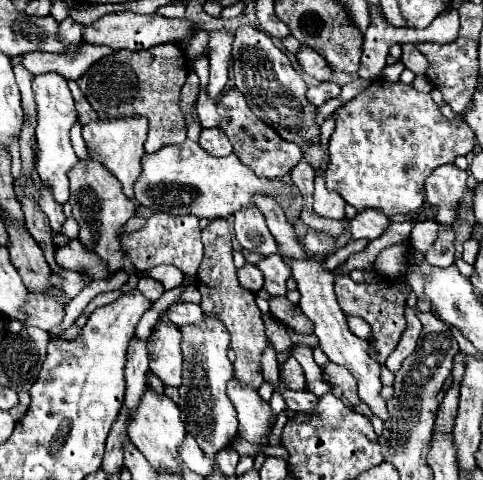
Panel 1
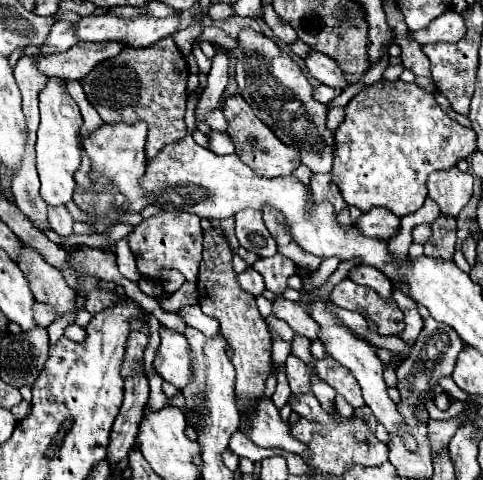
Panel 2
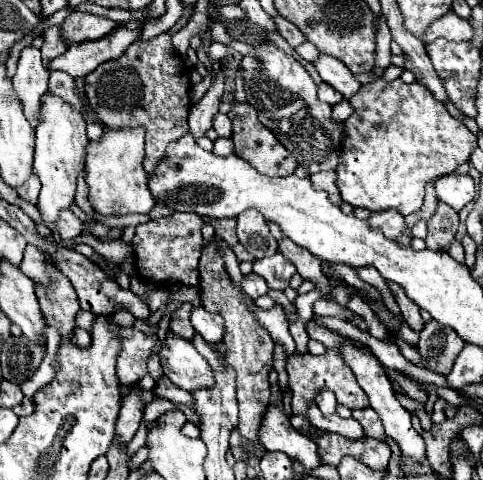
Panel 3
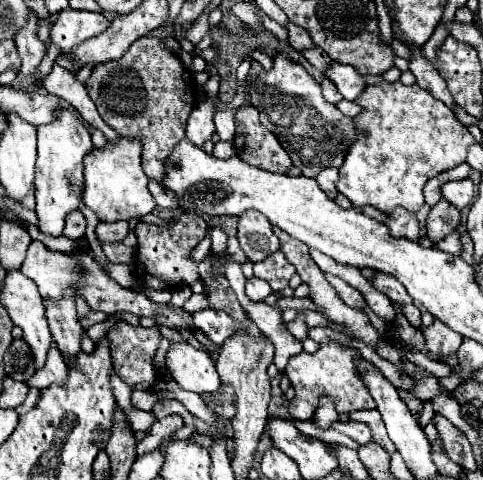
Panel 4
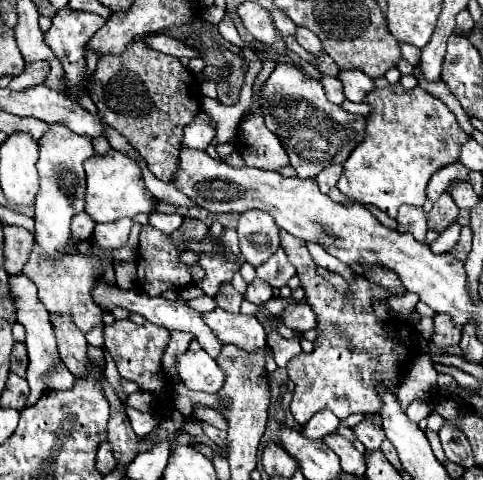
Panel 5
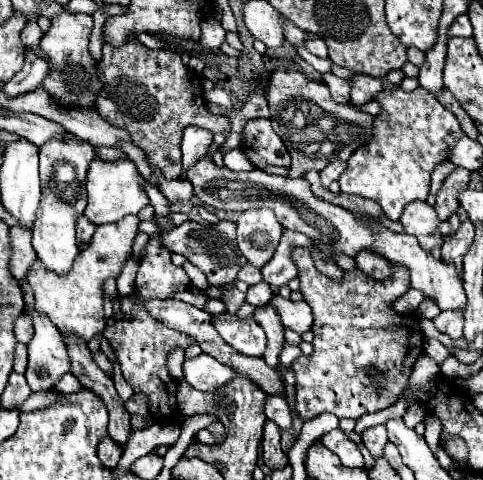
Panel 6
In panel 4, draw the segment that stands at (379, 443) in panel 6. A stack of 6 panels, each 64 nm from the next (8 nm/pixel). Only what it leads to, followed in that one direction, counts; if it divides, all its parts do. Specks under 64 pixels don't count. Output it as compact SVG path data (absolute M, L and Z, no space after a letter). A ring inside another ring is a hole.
M338 420L338 422L332 424L332 428L338 430L338 432L342 432L342 434L346 434L346 436L350 436L350 438L356 440L358 444L368 444L368 442L372 440L370 428L368 428L366 424L362 424L362 422L354 422L354 420L340 422L340 420Z

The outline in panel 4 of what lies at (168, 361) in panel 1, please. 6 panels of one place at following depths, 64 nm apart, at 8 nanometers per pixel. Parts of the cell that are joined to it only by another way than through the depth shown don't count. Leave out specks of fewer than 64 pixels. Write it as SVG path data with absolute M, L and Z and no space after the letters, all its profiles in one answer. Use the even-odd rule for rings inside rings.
M188 342L170 344L166 352L166 368L180 388L204 394L220 388L220 376L216 372L212 356L206 350L196 350Z

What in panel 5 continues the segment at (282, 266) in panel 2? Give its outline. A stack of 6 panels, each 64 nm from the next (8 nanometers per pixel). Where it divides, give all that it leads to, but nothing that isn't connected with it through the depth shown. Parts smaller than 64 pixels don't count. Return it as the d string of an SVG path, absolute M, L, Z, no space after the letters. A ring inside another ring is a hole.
M280 248L278 252L274 252L264 264L260 264L256 268L256 276L264 282L268 282L272 288L282 288L286 286L286 282L296 274L294 266L288 262L284 250Z

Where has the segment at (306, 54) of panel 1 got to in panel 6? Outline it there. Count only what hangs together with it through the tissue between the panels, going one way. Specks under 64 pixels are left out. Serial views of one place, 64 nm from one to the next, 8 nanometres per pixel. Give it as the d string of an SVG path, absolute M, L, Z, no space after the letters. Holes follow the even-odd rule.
M354 74L350 78L350 84L352 84L350 102L354 106L360 106L360 104L370 102L382 90L380 78L372 78L372 76L366 76L366 74Z

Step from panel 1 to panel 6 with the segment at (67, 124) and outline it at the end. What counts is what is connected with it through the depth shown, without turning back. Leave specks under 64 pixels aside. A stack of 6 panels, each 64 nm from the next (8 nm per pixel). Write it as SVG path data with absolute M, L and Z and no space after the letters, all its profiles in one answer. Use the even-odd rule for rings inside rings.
M48 140L40 146L40 180L42 180L42 198L36 212L36 222L32 226L32 246L37 257L46 264L46 268L56 274L66 274L72 268L76 254L80 252L76 236L72 232L76 218L84 214L86 208L86 172L88 164L94 160L94 146L80 140L80 144L68 144L68 140ZM64 168L72 168L72 176L64 174Z

